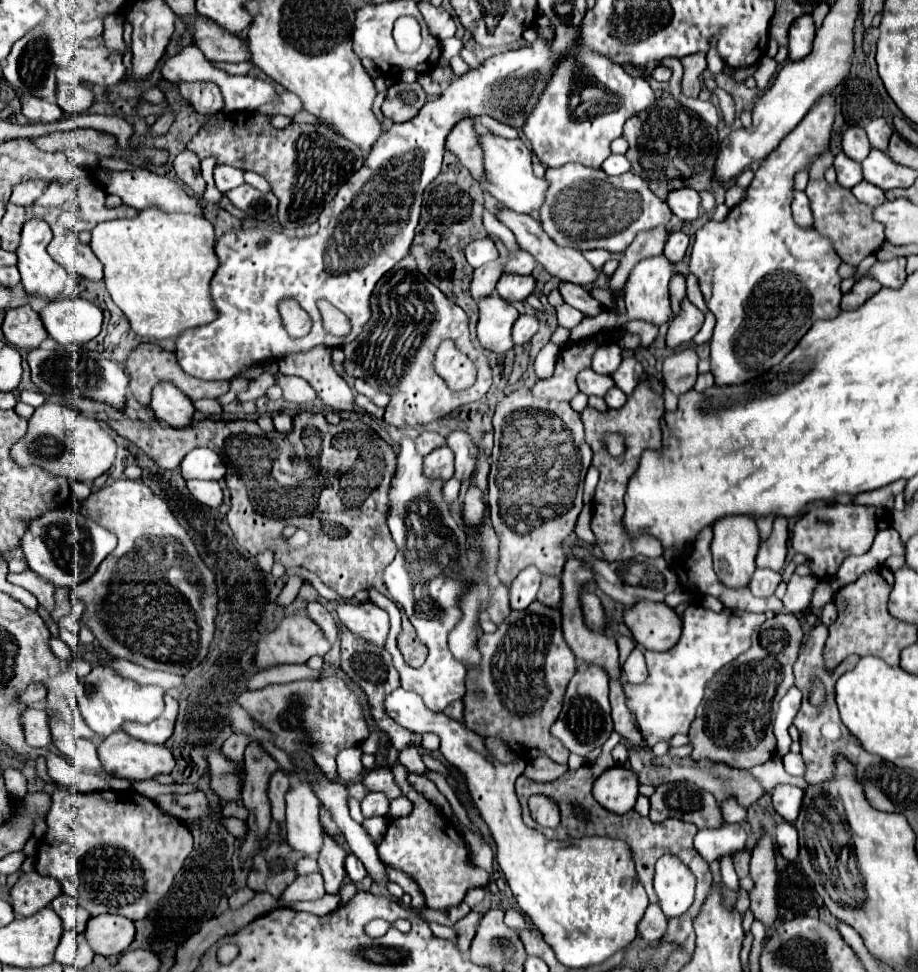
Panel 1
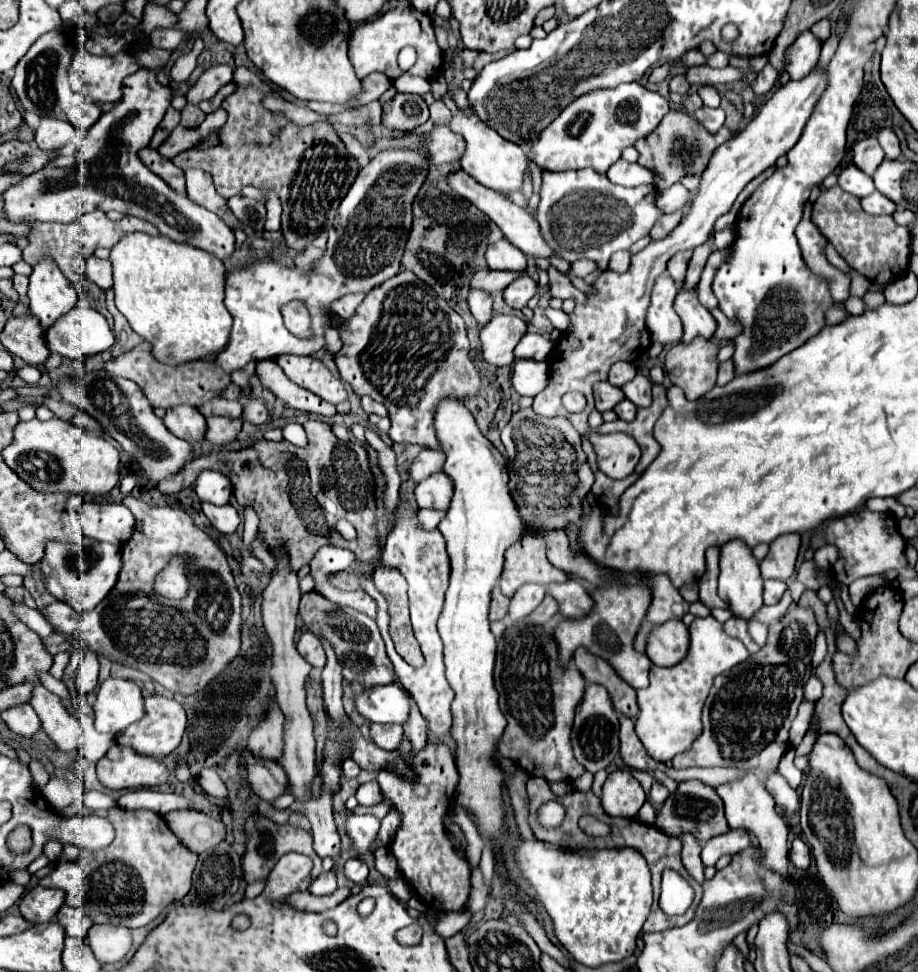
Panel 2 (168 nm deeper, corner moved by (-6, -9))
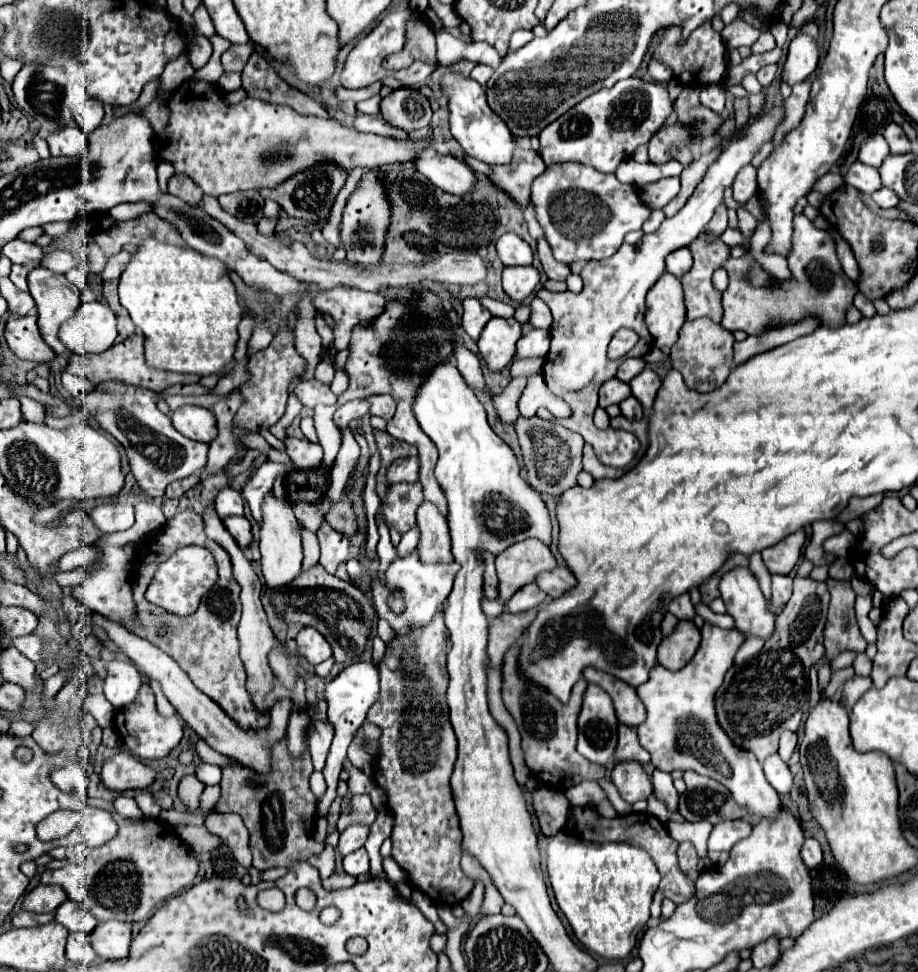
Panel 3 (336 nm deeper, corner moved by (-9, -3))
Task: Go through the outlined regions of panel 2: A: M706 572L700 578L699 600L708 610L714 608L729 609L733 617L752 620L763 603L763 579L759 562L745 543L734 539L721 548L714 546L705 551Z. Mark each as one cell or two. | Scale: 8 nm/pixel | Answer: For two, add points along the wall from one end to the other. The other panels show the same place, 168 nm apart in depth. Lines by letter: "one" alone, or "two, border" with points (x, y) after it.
A: two, border (721, 548), (717, 559), (716, 593), (728, 606), (727, 608)

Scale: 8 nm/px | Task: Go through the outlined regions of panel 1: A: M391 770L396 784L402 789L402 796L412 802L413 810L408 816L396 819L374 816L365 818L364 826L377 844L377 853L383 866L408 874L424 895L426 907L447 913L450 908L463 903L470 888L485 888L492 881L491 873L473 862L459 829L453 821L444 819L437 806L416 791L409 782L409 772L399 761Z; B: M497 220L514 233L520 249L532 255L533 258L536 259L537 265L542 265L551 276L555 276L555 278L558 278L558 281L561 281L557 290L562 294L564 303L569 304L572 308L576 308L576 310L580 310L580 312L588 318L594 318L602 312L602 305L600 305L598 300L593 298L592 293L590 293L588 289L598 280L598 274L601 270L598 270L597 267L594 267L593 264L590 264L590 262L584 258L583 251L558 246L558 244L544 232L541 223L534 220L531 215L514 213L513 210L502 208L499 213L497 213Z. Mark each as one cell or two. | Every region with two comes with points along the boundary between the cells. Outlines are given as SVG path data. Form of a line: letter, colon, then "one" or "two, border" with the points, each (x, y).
A: two, border (389, 819), (385, 832), (378, 844)
B: two, border (561, 283), (563, 281), (570, 281), (587, 288)

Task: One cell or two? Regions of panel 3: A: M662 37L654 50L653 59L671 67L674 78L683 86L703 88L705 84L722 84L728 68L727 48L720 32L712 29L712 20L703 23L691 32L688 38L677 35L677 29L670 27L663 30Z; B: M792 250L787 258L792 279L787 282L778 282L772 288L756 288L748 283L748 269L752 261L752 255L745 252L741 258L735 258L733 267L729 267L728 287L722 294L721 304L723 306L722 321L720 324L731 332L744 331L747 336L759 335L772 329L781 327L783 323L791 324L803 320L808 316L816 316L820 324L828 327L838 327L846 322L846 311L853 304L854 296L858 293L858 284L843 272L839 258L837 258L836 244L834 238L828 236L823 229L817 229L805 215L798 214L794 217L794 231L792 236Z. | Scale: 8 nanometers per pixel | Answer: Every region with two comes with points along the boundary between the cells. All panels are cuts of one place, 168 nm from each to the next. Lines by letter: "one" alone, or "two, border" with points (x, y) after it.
A: one
B: one

